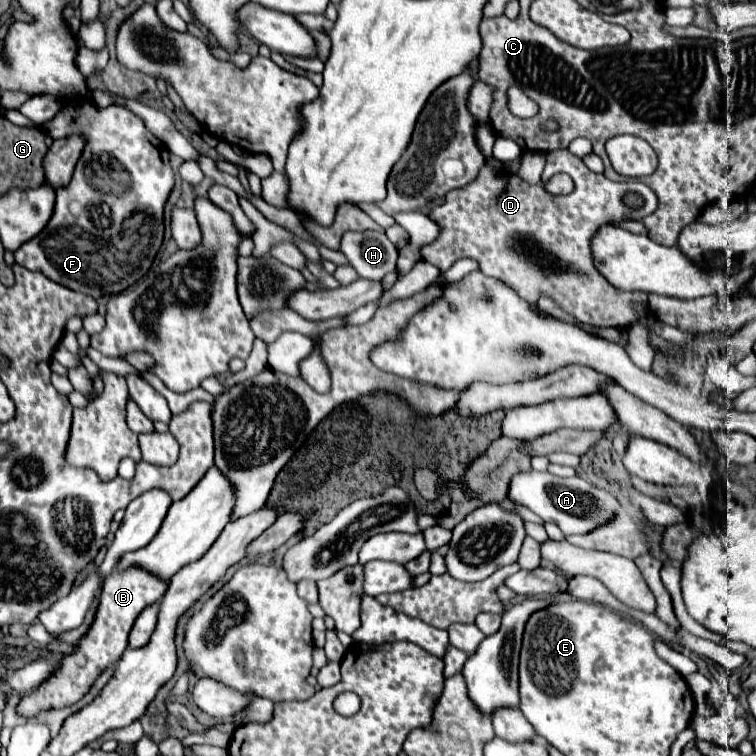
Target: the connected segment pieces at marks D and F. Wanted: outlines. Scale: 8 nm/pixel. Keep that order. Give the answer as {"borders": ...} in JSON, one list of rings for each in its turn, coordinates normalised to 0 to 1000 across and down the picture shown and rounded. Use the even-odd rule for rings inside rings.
{"borders":[[[[750,197],[724,200],[721,208],[724,216],[710,245],[700,245],[681,231],[655,231],[642,218],[626,242],[594,255],[589,269],[567,282],[586,306],[570,324],[560,327],[560,345],[591,358],[607,340],[626,340],[634,345],[639,361],[668,372],[697,398],[708,401],[721,388],[771,427],[829,435],[843,425],[835,401],[856,401],[853,388],[821,388],[811,377],[803,377],[790,356],[784,356],[779,313],[790,298],[821,290],[845,292],[866,279],[870,263],[847,239],[817,242],[798,234],[798,229],[784,229]],[[734,229],[750,229],[758,237],[761,250],[753,258],[729,258],[721,250],[721,242]],[[829,255],[843,255],[851,271],[827,271],[824,258]]],[[[118,131],[86,134],[81,147],[57,165],[57,173],[70,184],[110,179],[112,194],[99,218],[94,242],[75,253],[67,292],[49,313],[30,321],[20,332],[20,345],[41,358],[54,358],[60,366],[86,377],[94,385],[118,390],[123,396],[144,388],[160,388],[197,358],[216,319],[216,271],[231,242],[229,224],[224,218],[224,200],[218,192],[205,192],[210,184],[205,184],[189,160],[171,144],[155,139],[131,142]],[[97,298],[107,300],[110,306],[89,306]]]]}

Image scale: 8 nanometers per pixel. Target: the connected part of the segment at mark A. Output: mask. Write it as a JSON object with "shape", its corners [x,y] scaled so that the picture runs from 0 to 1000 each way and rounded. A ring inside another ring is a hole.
{"shape":[[[713,623],[684,626],[673,642],[673,657],[687,668],[700,671],[718,689],[737,692],[747,708],[779,705],[790,694],[798,694],[800,689],[806,689],[813,676],[819,676],[819,665],[813,663],[808,652],[790,647],[787,642],[779,642],[769,631],[742,634],[724,623],[721,626],[713,626]]]}

